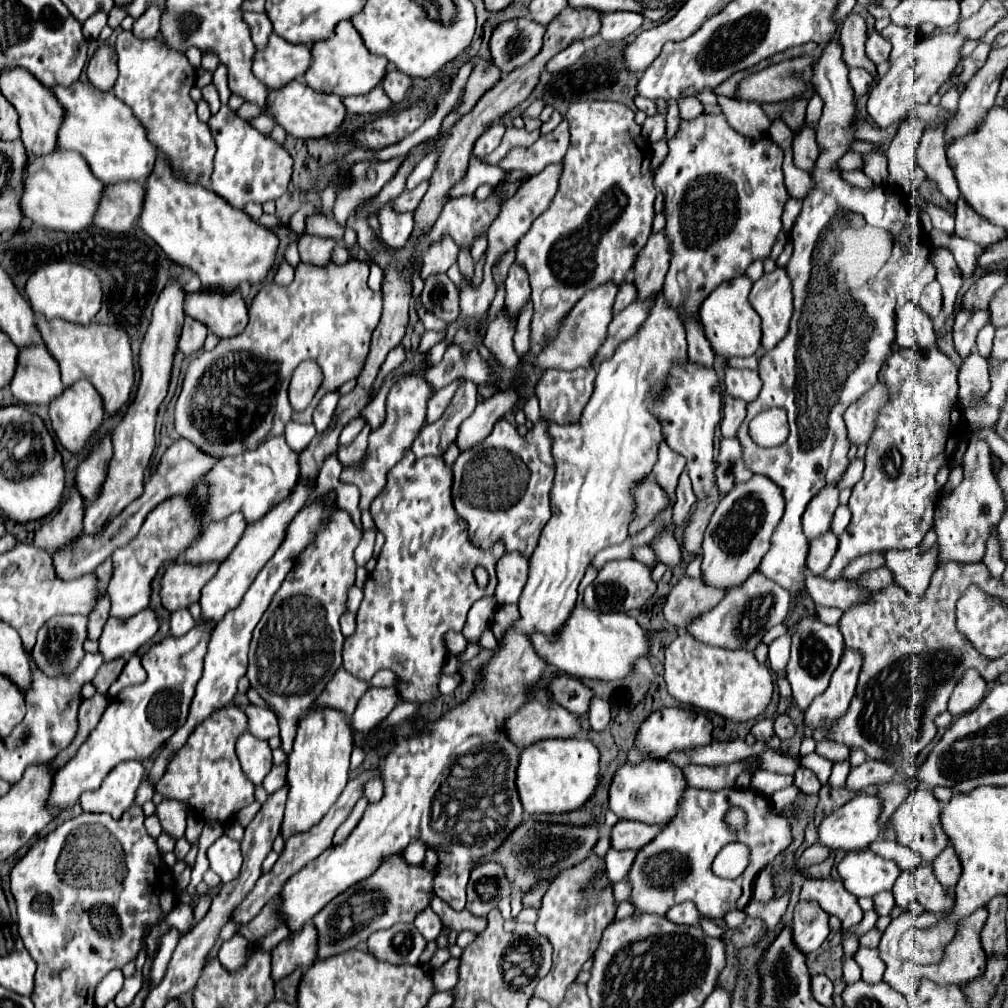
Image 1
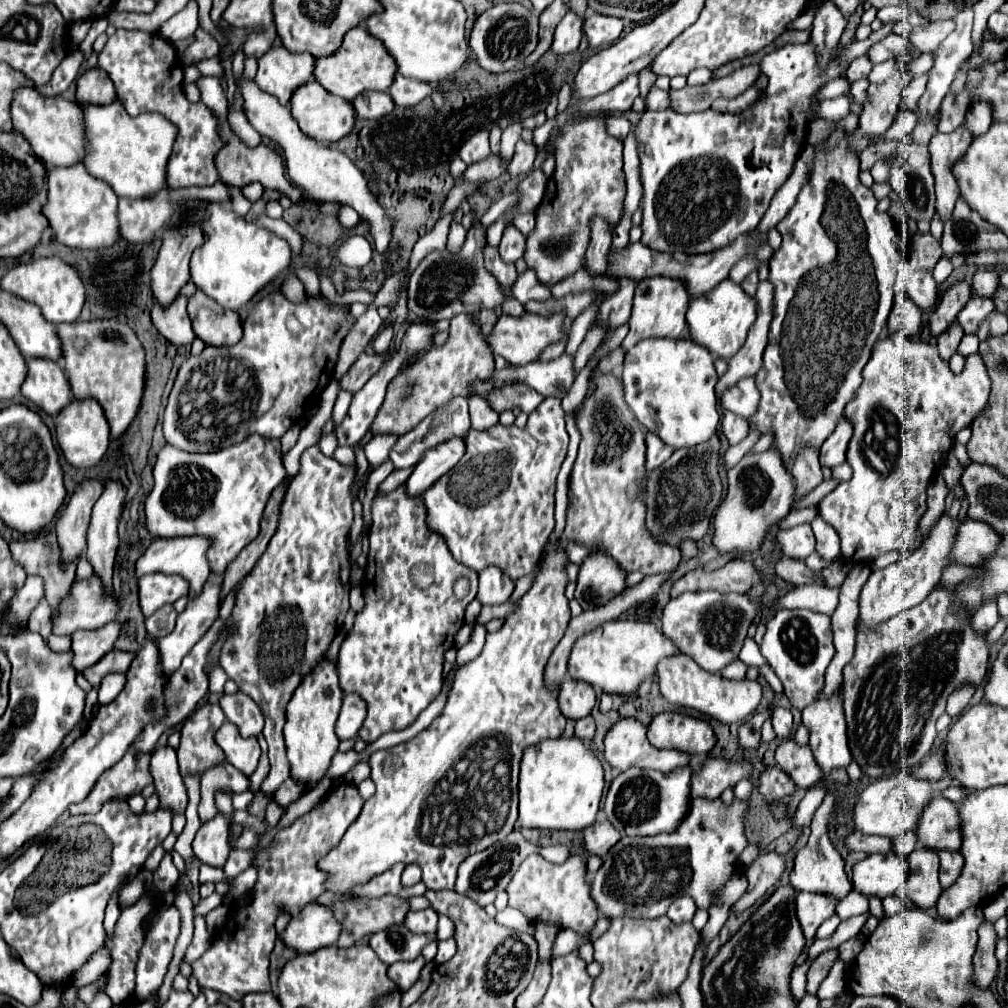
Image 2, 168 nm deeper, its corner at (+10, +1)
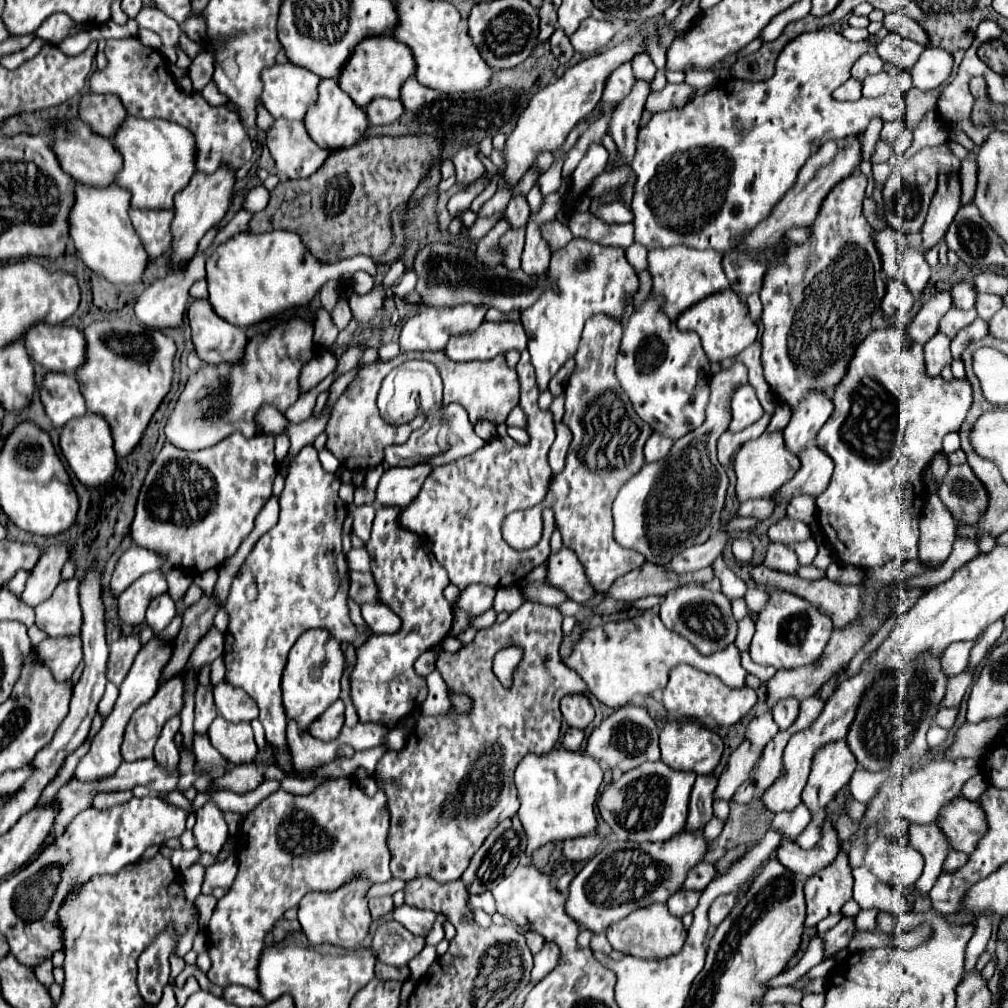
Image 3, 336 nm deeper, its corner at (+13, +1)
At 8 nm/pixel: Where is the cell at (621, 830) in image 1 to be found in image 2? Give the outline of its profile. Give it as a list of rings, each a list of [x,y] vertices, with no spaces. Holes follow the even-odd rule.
[[[608,820],[600,824],[594,822],[584,830],[584,848],[596,856],[604,856],[610,850],[610,846],[614,846],[614,842],[618,840],[620,834],[614,830],[614,826],[610,826]]]

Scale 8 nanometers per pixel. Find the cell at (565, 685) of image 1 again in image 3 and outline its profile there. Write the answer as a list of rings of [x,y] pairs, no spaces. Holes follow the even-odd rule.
[[[583,694],[565,696],[561,700],[561,712],[563,712],[565,722],[569,726],[575,726],[575,728],[587,728],[595,716],[591,702]]]

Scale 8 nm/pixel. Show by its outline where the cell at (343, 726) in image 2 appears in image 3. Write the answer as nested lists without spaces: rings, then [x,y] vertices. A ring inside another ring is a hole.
[[[339,698],[333,706],[327,708],[327,712],[321,714],[321,718],[317,718],[311,726],[309,732],[315,738],[321,738],[323,742],[331,742],[331,738],[337,738],[339,730],[343,730],[345,724],[345,704]]]

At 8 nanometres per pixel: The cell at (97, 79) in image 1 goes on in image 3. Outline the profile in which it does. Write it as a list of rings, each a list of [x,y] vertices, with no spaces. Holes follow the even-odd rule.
[[[83,94],[79,100],[79,118],[85,120],[93,132],[111,138],[119,124],[125,120],[127,112],[119,98],[113,94],[99,96],[99,94]]]

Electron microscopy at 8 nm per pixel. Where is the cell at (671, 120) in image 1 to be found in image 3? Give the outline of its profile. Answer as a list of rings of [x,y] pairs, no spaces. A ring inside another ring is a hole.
[[[657,39],[649,40],[647,43],[647,53],[650,54],[658,70],[666,65],[667,49],[663,48]]]

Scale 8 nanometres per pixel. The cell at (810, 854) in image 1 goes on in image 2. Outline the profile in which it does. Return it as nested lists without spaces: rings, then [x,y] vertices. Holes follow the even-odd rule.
[[[766,852],[760,854],[746,870],[748,878],[748,890],[742,894],[742,898],[730,906],[732,912],[742,912],[744,908],[752,906],[760,896],[764,896],[774,884],[780,880],[784,870],[784,860],[780,854]]]

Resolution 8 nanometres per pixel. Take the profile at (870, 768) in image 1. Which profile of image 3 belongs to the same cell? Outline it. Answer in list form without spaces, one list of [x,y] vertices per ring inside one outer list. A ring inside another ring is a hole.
[[[826,818],[822,837],[817,846],[806,850],[797,846],[795,842],[785,842],[777,850],[777,860],[797,878],[807,880],[819,874],[819,870],[827,868],[837,858],[837,854],[839,854],[838,834]]]

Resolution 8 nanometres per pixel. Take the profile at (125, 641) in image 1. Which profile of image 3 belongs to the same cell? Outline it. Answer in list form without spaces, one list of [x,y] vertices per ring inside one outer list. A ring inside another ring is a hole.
[[[45,638],[37,646],[37,654],[45,660],[55,676],[55,680],[69,680],[73,670],[83,660],[83,642],[75,638]]]

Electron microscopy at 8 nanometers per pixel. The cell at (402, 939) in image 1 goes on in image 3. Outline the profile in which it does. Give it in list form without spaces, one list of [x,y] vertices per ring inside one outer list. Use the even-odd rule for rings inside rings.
[[[395,920],[383,922],[373,936],[373,950],[377,952],[377,958],[391,966],[405,966],[421,952],[423,946],[425,940],[421,936],[413,936]]]

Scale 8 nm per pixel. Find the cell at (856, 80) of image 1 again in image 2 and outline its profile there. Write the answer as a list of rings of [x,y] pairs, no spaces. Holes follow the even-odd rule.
[[[860,56],[860,58],[856,58],[856,60],[850,64],[850,68],[848,68],[848,72],[846,72],[846,78],[848,78],[850,82],[856,82],[856,80],[860,80],[860,78],[866,78],[866,76],[870,74],[870,70],[872,70],[870,58],[868,58],[868,56]]]

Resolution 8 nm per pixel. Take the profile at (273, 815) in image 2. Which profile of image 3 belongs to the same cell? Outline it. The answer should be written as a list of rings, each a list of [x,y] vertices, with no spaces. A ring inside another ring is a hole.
[[[349,776],[323,782],[315,792],[307,796],[295,796],[285,790],[277,790],[261,800],[255,810],[247,812],[237,832],[237,878],[229,892],[215,906],[207,926],[207,952],[211,958],[207,978],[221,988],[239,984],[251,990],[259,990],[257,968],[263,940],[285,910],[295,908],[307,892],[331,892],[339,886],[345,886],[347,882],[353,882],[355,878],[367,878],[371,884],[383,884],[391,880],[391,856],[385,844],[389,828],[387,816],[385,794],[377,792],[373,798],[369,798],[359,788],[359,782]],[[377,876],[383,880],[375,882]]]

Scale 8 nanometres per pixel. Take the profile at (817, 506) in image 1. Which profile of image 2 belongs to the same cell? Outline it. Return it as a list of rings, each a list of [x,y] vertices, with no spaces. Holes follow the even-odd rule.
[[[810,444],[802,446],[794,458],[792,474],[798,482],[798,494],[796,498],[804,496],[812,488],[816,488],[822,482],[822,472],[820,472],[820,462],[818,462],[818,450],[812,448]]]

